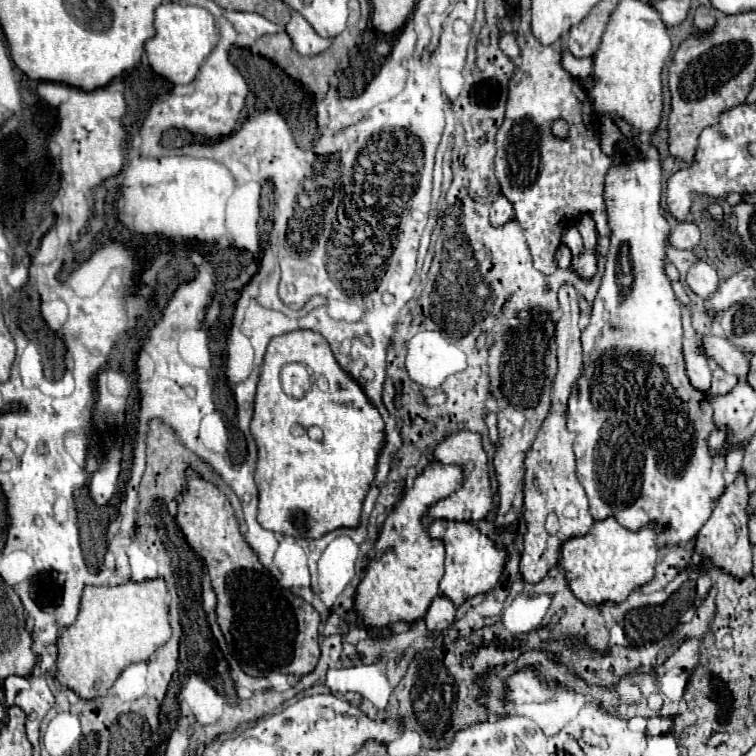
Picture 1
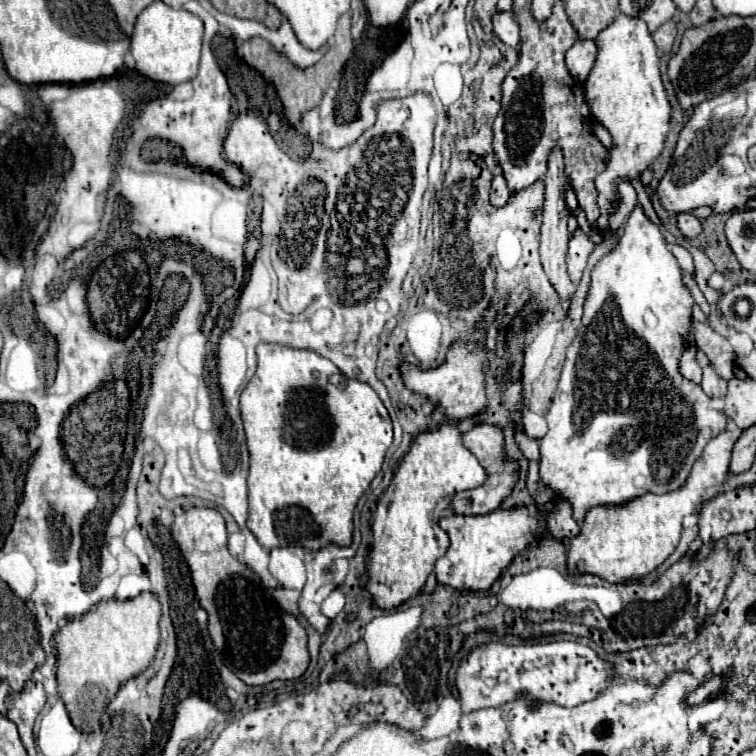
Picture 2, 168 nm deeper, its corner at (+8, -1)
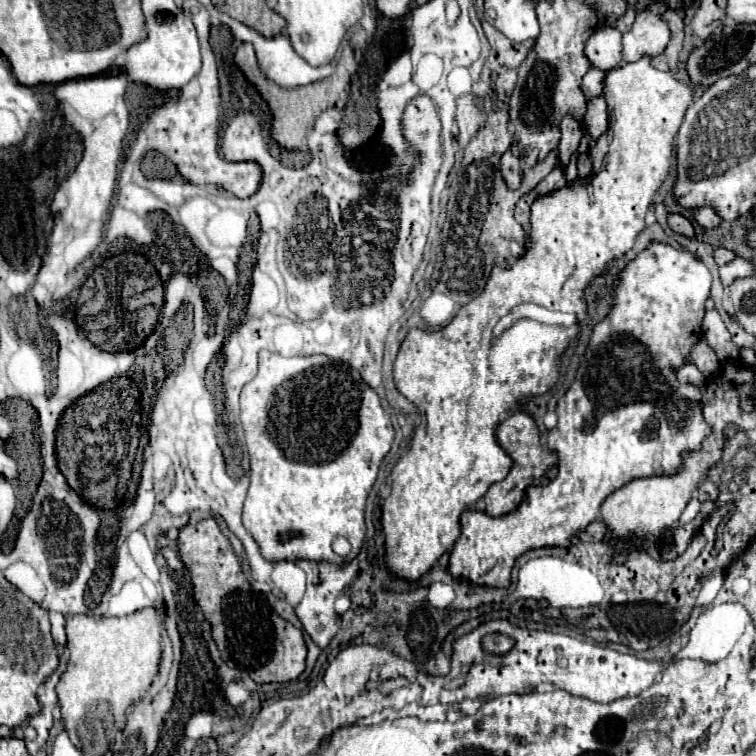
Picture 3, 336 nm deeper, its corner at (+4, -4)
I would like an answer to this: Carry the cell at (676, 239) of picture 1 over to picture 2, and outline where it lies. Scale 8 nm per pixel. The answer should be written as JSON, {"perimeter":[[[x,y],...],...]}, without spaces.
{"perimeter":[[[684,212],[684,214],[678,216],[678,228],[688,240],[692,240],[692,238],[696,238],[702,232],[702,220],[696,218],[694,214],[686,214]]]}

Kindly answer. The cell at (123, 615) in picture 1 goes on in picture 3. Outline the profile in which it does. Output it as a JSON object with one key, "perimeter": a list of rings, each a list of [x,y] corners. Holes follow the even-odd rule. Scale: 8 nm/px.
{"perimeter":[[[152,607],[134,611],[126,617],[66,617],[66,647],[70,651],[70,661],[66,673],[62,673],[56,685],[56,693],[64,727],[68,729],[74,745],[76,733],[82,733],[80,737],[84,743],[94,741],[94,737],[106,737],[109,749],[115,738],[112,734],[120,731],[126,721],[126,709],[142,697],[144,689],[150,687],[154,675],[158,673],[160,633],[162,623]],[[78,717],[84,721],[84,727],[80,729]]]}

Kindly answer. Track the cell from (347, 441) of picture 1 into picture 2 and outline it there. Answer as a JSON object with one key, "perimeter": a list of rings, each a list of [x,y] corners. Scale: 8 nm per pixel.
{"perimeter":[[[260,344],[260,346],[256,346],[256,354],[258,354],[258,370],[256,370],[256,374],[252,376],[252,380],[248,382],[248,386],[240,394],[240,410],[242,410],[242,422],[244,422],[244,432],[246,432],[246,444],[248,444],[250,459],[248,473],[248,530],[268,550],[278,548],[278,546],[302,546],[302,548],[308,548],[308,550],[324,548],[324,544],[348,546],[352,542],[352,530],[354,530],[352,518],[354,518],[356,502],[366,492],[366,488],[370,486],[374,476],[380,472],[382,462],[384,462],[384,454],[386,454],[388,446],[392,444],[392,420],[390,420],[382,400],[378,398],[378,394],[368,384],[348,378],[344,388],[332,386],[328,382],[328,378],[332,374],[338,374],[338,366],[334,362],[318,356],[316,352],[294,350],[294,348],[286,348],[286,346],[278,346],[278,344]]]}

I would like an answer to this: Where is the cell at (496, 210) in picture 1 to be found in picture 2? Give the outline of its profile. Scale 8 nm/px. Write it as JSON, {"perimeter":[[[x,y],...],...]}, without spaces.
{"perimeter":[[[496,174],[492,180],[492,190],[490,190],[490,202],[492,206],[504,206],[510,198],[510,190],[506,186],[506,180],[502,174]]]}

